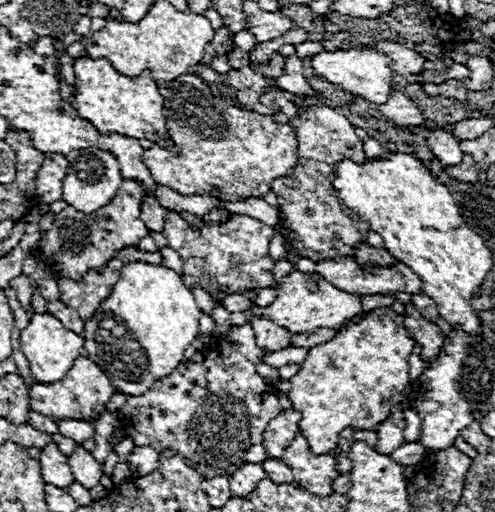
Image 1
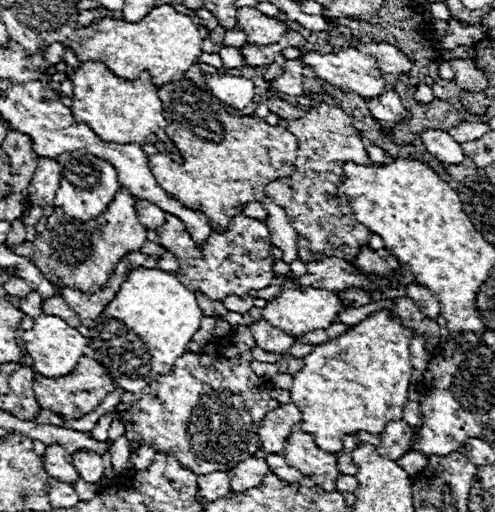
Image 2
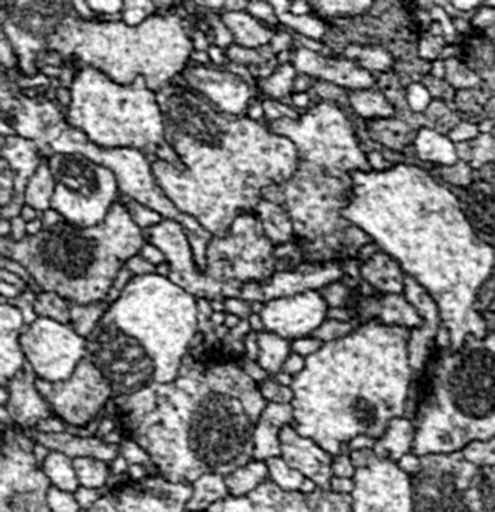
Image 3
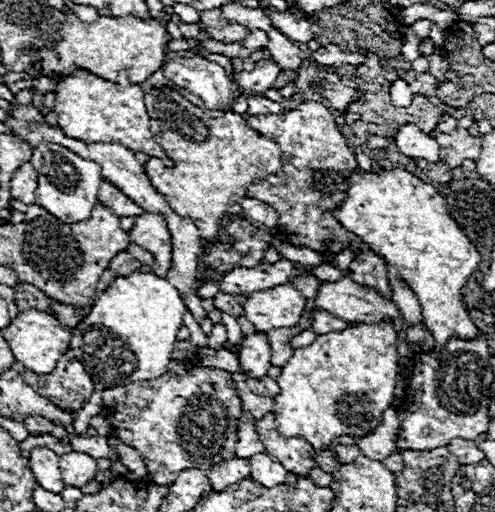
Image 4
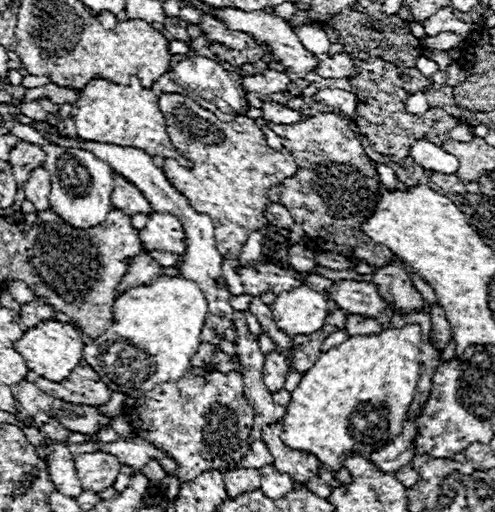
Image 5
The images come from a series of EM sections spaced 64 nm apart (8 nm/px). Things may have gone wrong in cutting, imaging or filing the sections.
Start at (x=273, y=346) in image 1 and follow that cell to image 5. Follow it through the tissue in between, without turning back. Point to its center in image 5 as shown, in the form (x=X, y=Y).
(x=276, y=369)

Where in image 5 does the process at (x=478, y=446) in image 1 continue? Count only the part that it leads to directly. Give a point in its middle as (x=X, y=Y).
(x=483, y=456)

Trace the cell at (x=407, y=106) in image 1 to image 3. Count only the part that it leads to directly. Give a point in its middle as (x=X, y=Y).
(x=369, y=104)

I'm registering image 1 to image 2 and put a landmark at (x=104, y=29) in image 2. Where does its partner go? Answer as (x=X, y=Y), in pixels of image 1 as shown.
(x=107, y=29)

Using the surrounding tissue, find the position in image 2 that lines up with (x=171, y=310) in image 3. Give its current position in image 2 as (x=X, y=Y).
(x=173, y=308)

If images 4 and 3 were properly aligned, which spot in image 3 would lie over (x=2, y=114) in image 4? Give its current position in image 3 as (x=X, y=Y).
(x=17, y=120)

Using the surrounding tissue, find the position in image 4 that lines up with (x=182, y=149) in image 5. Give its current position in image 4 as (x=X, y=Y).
(x=170, y=149)

